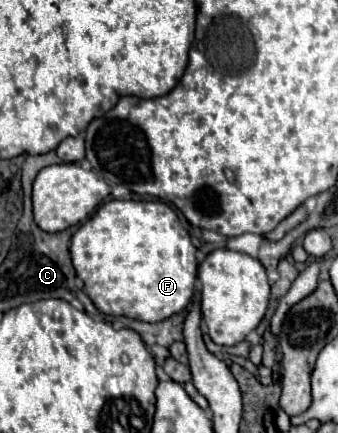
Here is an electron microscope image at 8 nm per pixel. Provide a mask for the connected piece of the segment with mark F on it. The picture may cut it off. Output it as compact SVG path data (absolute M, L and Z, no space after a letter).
M118 201L104 203L72 237L70 245L76 275L84 281L84 293L106 315L124 315L138 321L164 321L188 307L194 295L198 273L196 247L188 231L180 225L174 209L162 201Z

